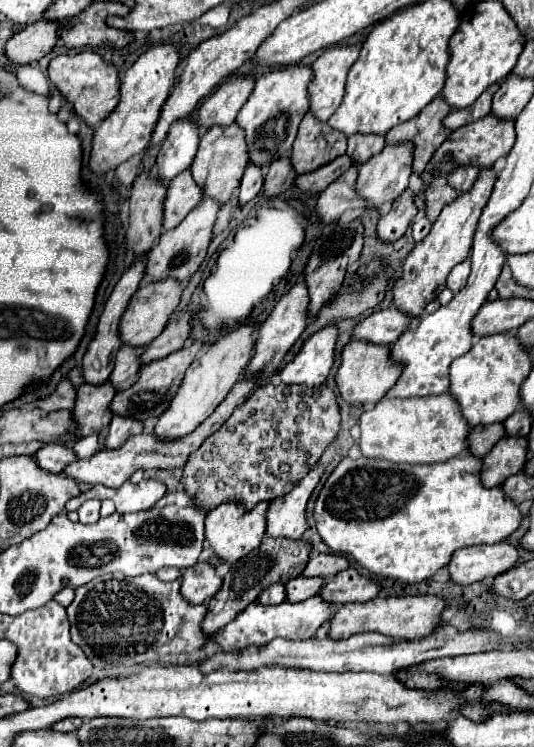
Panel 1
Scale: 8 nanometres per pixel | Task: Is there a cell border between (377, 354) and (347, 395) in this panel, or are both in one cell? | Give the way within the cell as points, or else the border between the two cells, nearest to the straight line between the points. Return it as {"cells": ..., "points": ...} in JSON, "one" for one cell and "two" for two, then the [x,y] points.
{"cells":"one","points":[[357,382],[345,387]]}

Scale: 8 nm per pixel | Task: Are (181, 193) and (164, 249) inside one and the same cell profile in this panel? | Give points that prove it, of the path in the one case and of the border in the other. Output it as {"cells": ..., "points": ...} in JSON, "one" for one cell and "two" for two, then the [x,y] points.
{"cells":"two","points":[[165,230],[179,225],[204,197]]}

